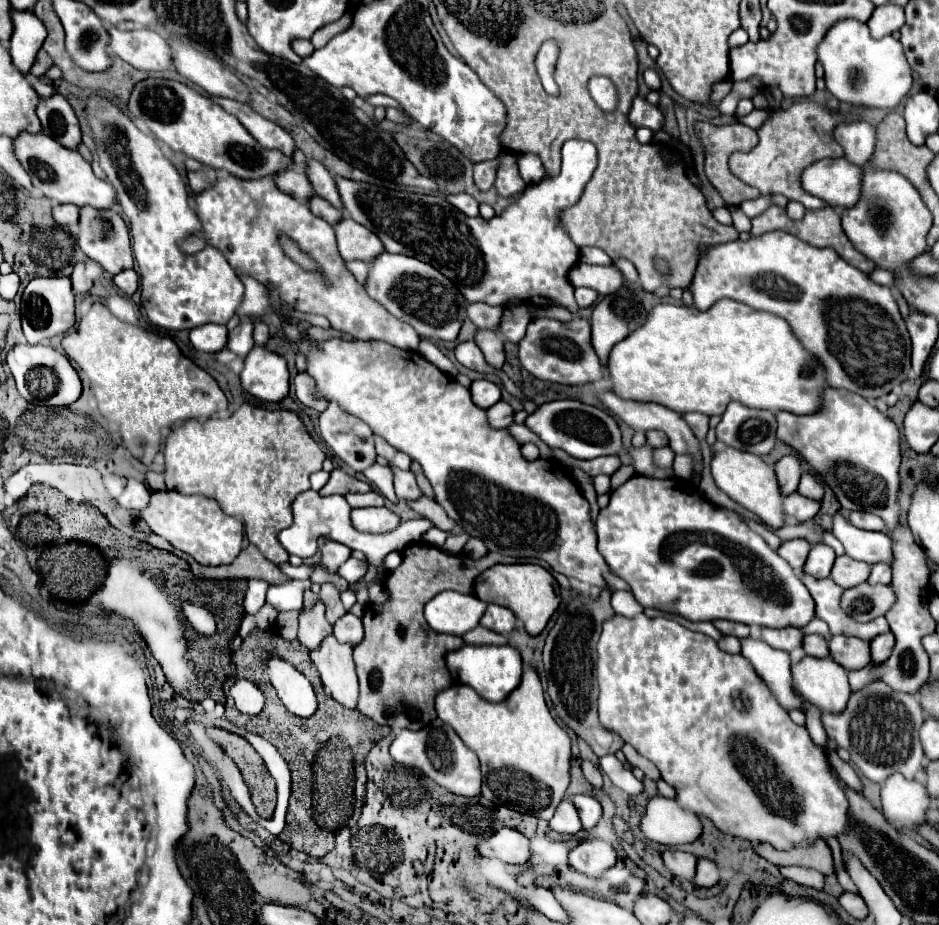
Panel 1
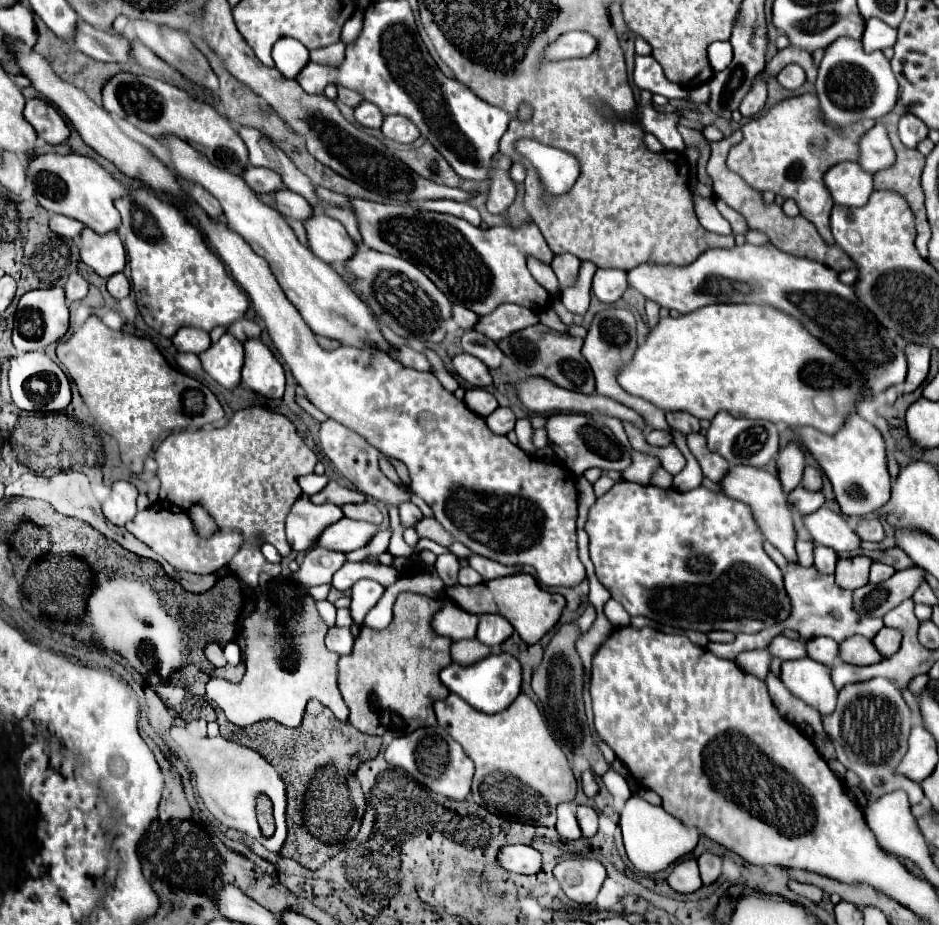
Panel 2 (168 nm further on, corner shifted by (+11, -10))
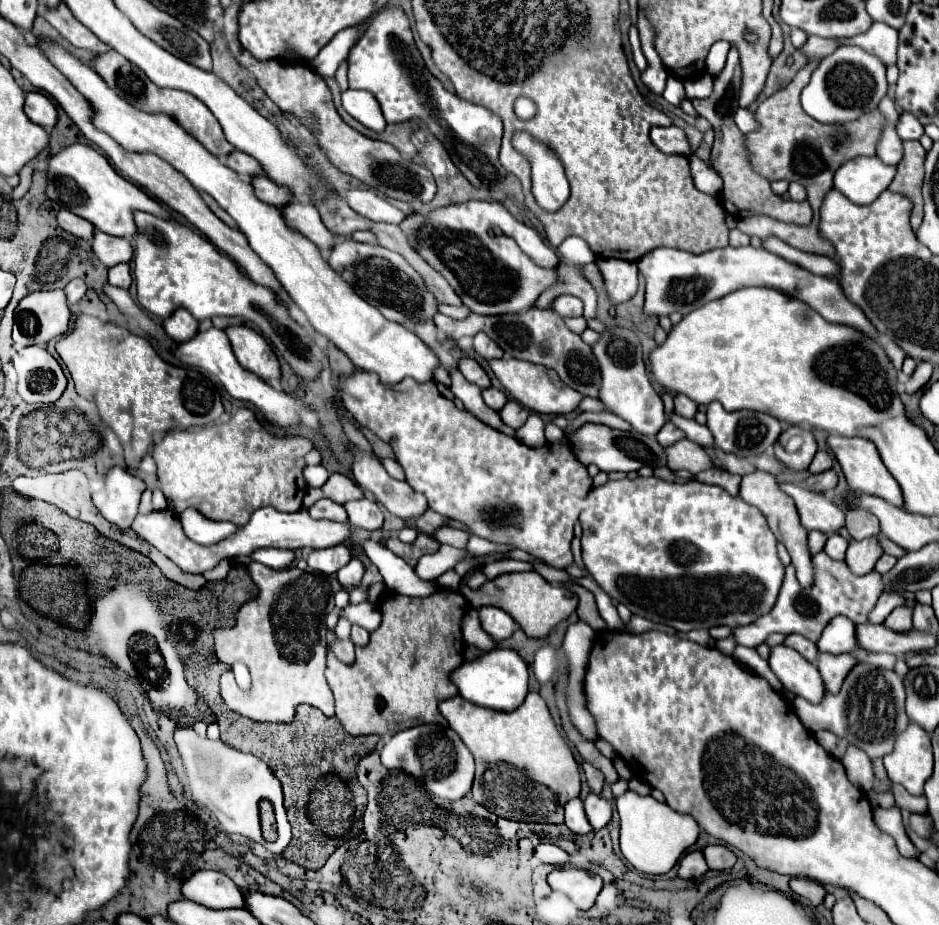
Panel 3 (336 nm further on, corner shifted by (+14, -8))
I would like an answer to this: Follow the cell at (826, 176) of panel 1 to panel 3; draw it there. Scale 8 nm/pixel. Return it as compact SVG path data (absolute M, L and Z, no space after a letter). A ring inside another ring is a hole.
M858 156L836 170L834 188L854 204L870 204L890 186L894 176L896 166L884 164L878 156Z

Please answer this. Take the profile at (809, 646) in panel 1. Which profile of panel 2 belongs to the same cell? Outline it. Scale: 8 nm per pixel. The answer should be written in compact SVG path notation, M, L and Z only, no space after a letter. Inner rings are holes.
M811 638L805 642L807 656L827 666L837 658L837 646L839 644L833 642L831 638Z

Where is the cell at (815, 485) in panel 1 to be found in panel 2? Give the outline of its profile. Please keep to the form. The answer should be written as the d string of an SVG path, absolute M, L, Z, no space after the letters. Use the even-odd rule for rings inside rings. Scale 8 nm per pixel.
M807 466L807 468L805 468L801 486L803 486L805 490L811 490L811 492L821 490L821 472L819 472L817 466Z

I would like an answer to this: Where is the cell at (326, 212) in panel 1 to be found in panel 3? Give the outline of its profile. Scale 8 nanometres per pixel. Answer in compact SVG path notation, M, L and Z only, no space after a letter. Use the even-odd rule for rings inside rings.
M256 174L250 178L250 184L254 188L254 194L258 196L258 200L278 206L282 208L284 204L290 202L290 192L288 188L278 188L278 184L274 184L266 174Z

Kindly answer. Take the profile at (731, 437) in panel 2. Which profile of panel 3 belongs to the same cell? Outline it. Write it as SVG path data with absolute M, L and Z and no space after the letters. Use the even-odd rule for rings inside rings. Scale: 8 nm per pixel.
M710 402L708 404L708 424L710 432L714 434L714 444L730 454L736 454L738 458L754 458L768 448L774 446L778 440L782 426L780 420L764 414L764 412L754 412L754 410L736 410L736 412L726 412L720 402Z

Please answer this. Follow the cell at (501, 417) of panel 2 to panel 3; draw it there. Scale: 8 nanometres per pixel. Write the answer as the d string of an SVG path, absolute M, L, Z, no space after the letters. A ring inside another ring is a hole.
M510 400L510 402L500 410L500 418L502 418L502 422L508 424L508 426L512 426L514 430L520 428L520 426L526 422L528 416L530 416L530 410L524 408L522 404L518 404L516 400Z

